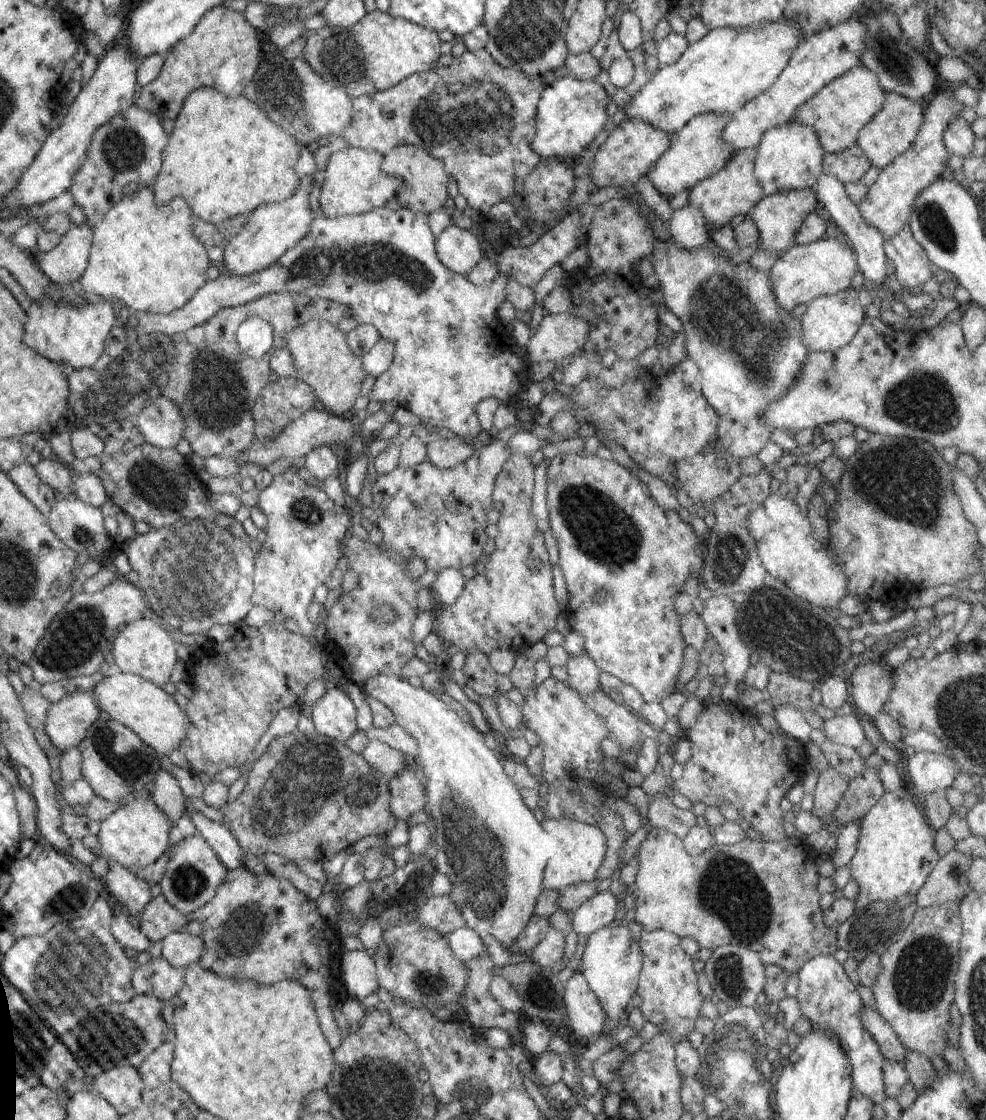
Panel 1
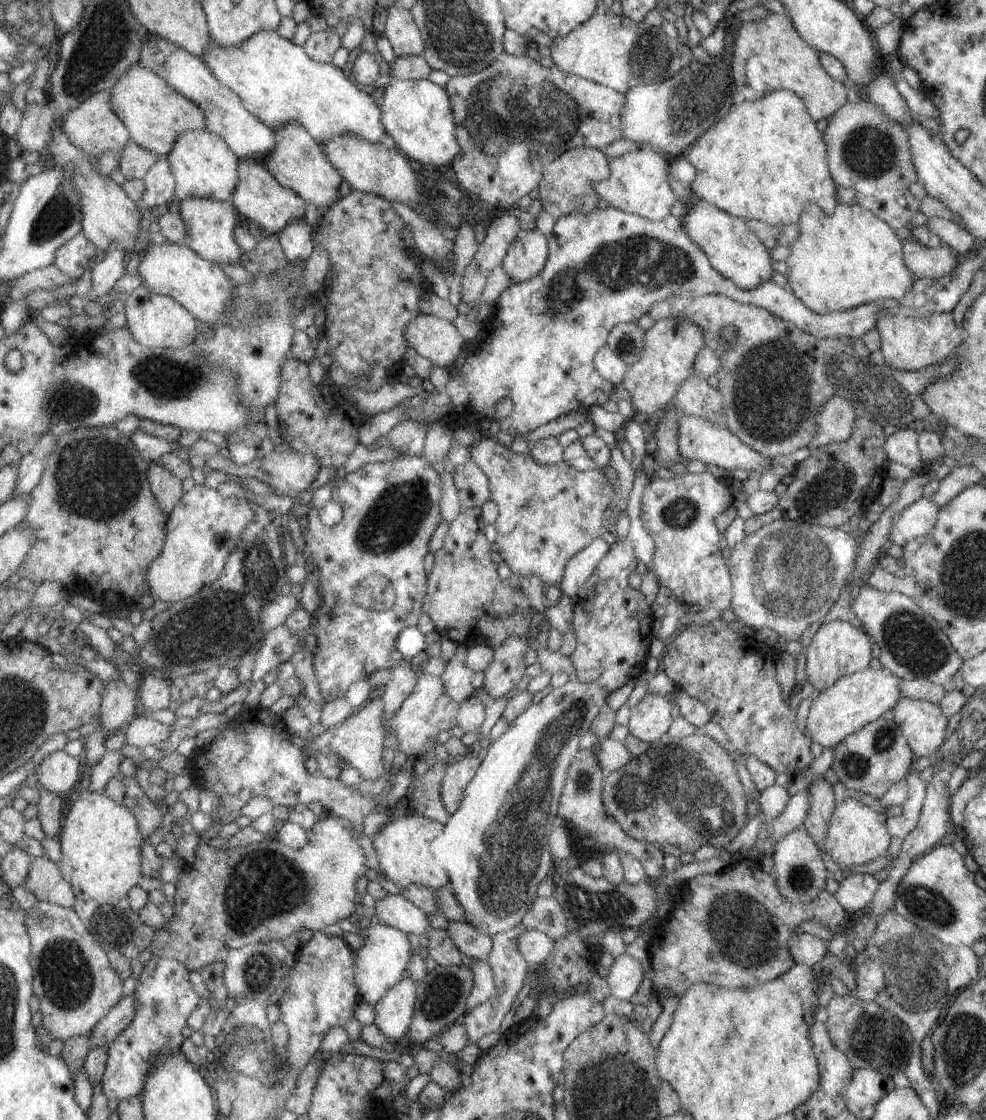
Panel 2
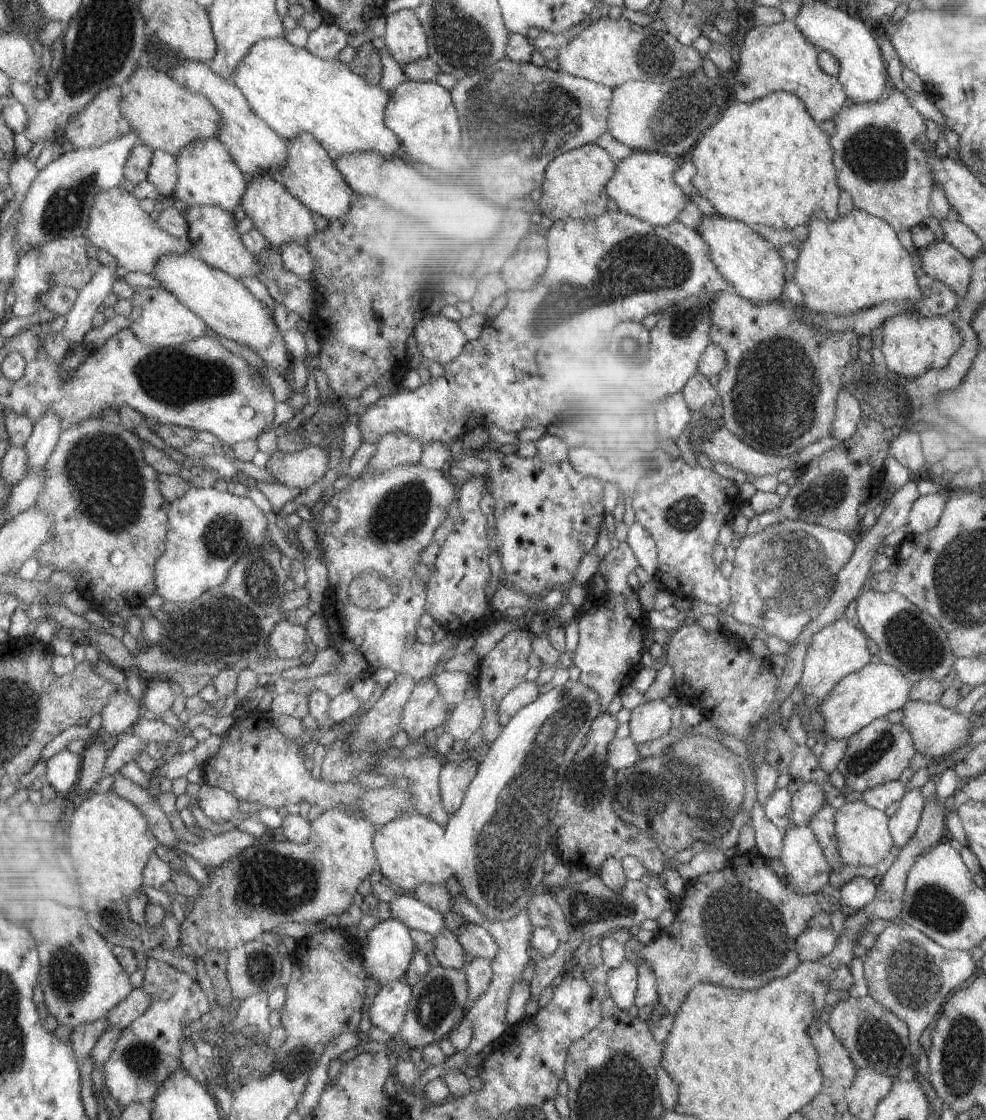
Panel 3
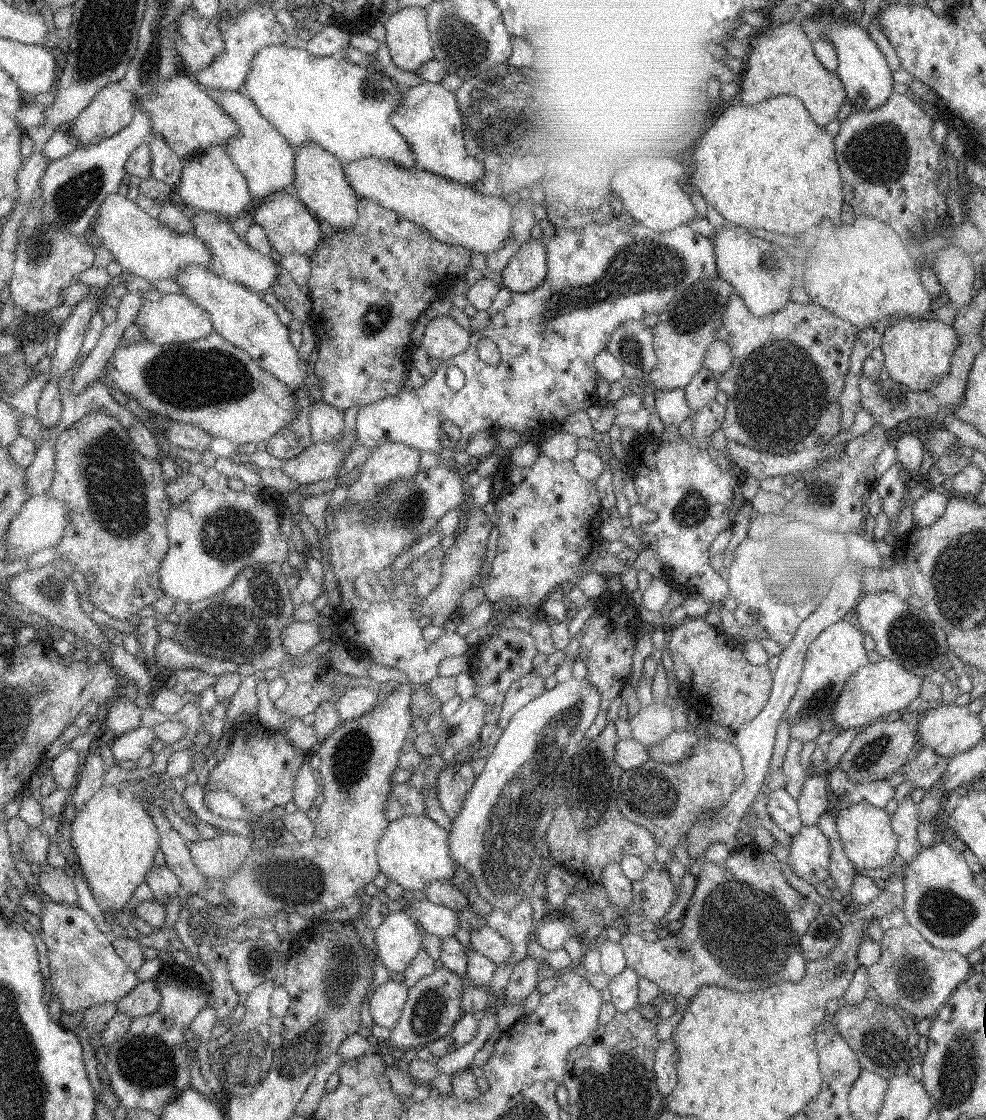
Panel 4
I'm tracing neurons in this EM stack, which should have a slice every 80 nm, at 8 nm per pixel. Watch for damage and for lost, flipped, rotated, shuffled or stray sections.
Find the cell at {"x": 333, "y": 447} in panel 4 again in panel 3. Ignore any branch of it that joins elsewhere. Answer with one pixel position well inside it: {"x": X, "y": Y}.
{"x": 299, "y": 471}

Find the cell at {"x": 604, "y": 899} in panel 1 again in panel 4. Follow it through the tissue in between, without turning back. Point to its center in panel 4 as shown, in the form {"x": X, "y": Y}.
{"x": 437, "y": 920}

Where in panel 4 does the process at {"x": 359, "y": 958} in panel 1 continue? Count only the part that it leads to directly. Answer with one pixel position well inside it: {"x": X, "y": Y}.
{"x": 624, "y": 988}

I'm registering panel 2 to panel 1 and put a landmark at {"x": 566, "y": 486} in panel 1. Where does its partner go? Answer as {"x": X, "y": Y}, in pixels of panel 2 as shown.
{"x": 419, "y": 486}

